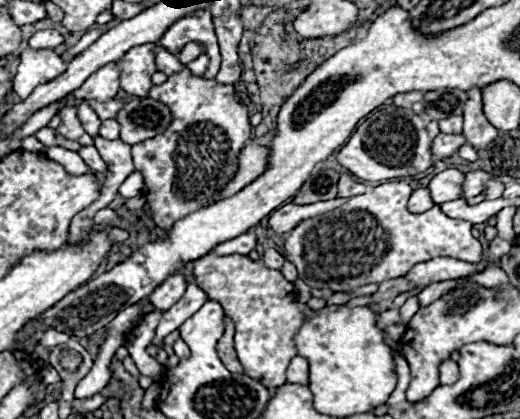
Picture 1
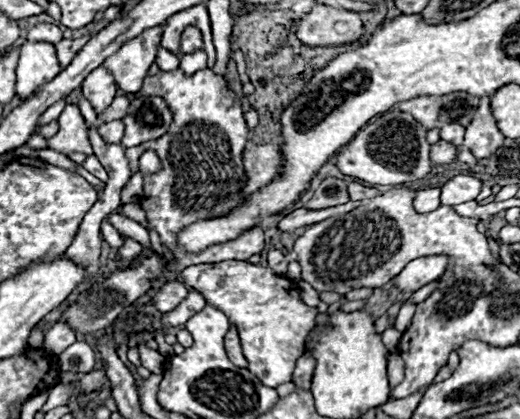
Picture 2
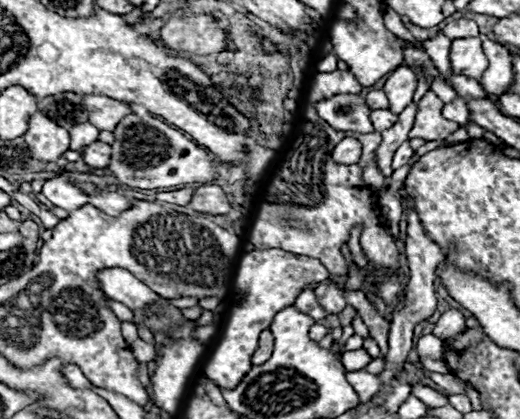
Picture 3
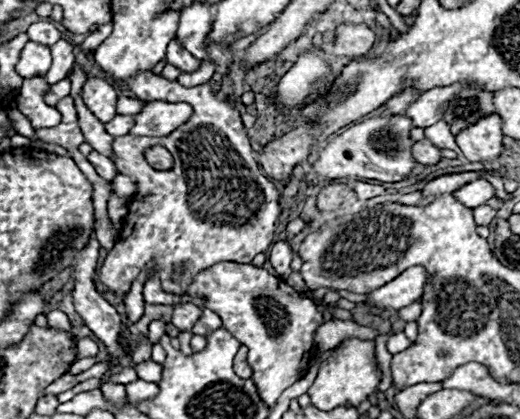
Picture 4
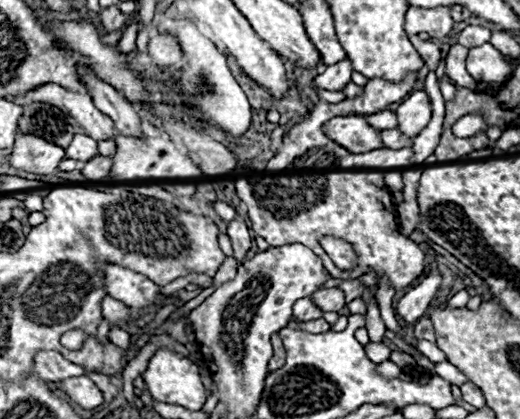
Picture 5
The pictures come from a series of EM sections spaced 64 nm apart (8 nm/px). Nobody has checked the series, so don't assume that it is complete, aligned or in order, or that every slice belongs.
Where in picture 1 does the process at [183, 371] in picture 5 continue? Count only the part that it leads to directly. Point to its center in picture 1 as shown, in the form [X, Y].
[350, 368]

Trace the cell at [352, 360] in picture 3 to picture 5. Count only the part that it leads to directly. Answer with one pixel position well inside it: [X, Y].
[377, 353]

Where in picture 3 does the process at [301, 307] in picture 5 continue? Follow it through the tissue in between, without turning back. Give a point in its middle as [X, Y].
[306, 302]

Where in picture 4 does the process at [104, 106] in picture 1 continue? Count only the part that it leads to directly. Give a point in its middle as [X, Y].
[129, 106]

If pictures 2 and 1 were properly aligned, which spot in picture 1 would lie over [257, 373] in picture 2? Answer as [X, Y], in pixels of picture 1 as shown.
[256, 378]

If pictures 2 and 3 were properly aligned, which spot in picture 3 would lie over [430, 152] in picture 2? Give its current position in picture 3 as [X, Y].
[105, 151]

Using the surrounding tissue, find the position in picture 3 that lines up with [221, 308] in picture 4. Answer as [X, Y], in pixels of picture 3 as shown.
[287, 293]

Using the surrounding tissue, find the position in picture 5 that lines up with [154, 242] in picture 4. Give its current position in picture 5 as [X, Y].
[364, 226]

